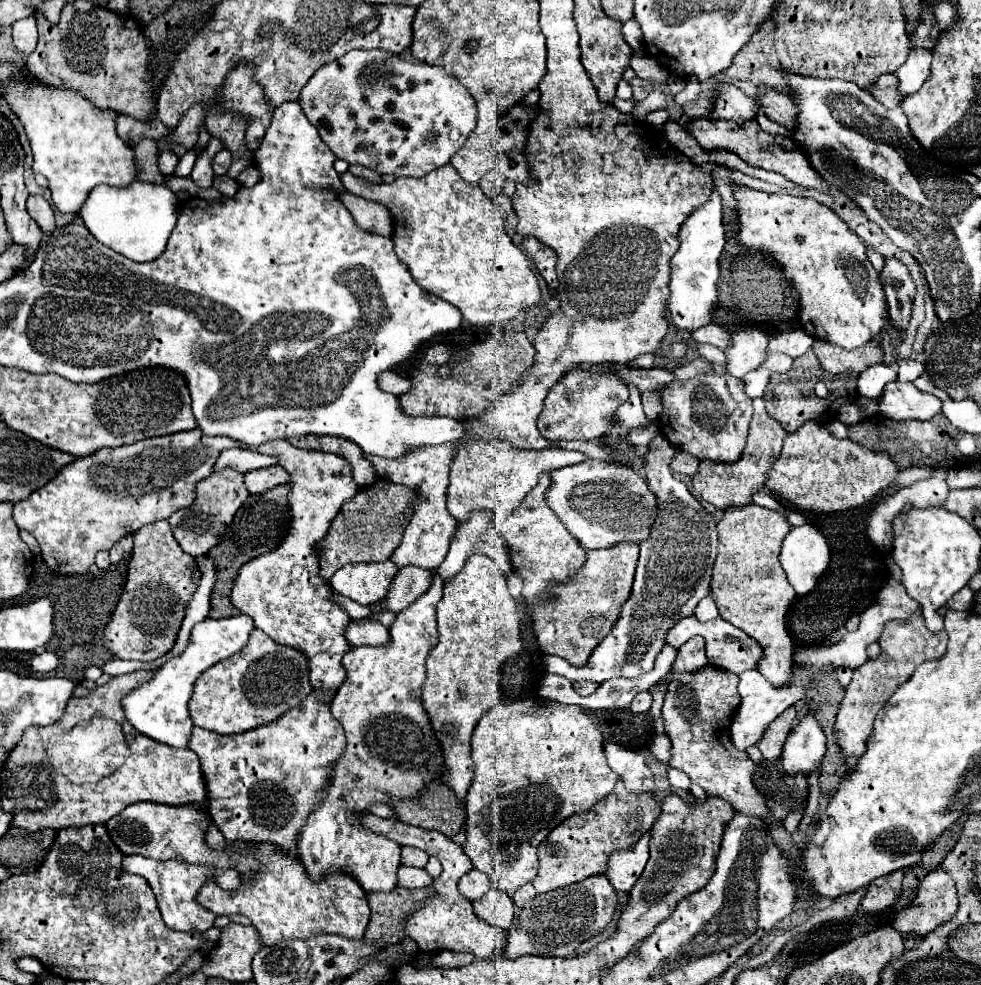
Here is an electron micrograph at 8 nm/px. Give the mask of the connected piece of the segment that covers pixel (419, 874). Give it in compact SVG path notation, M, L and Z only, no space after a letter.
M401 866L401 874L397 874L397 882L403 888L427 888L431 884L431 876L423 868Z

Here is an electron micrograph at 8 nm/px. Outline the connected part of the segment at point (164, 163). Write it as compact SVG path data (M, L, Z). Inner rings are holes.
M171 150L159 154L159 170L161 170L163 174L173 174L177 162L179 162L179 158L177 158Z

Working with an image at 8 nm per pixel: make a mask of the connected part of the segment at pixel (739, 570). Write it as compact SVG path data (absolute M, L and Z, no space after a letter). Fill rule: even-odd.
M755 504L725 510L717 522L719 554L715 558L711 580L711 594L715 596L721 618L743 630L763 648L757 670L771 680L771 684L779 686L791 676L795 648L785 628L785 616L795 600L795 590L779 564L781 542L789 530L791 526L783 512L773 512Z

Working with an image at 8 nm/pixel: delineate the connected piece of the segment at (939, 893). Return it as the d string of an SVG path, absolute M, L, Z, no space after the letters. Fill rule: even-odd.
M935 868L933 872L929 872L923 878L923 882L919 882L915 900L905 910L895 914L895 918L891 920L891 926L897 932L901 932L903 936L919 938L919 936L925 936L927 932L931 932L933 928L937 928L939 924L947 922L955 914L957 906L959 906L959 900L957 900L957 890L955 890L953 880L949 880L949 876L941 868Z

